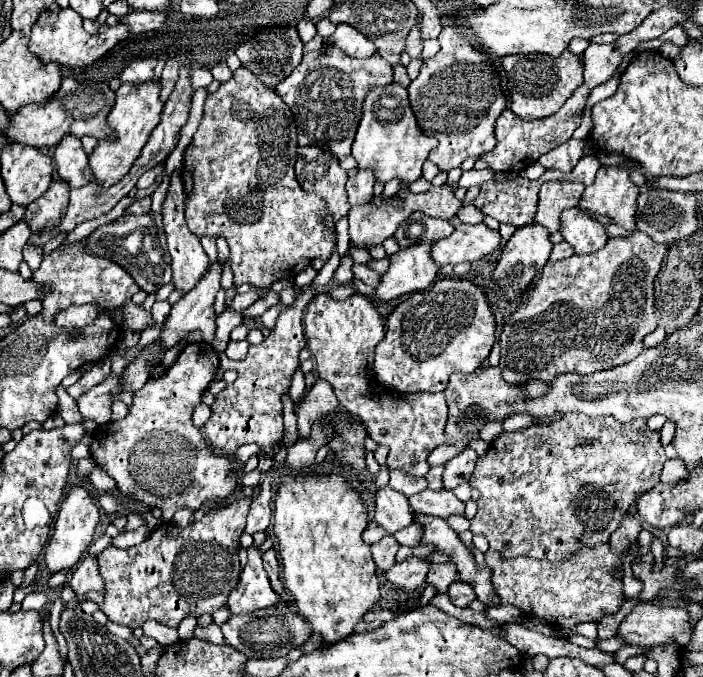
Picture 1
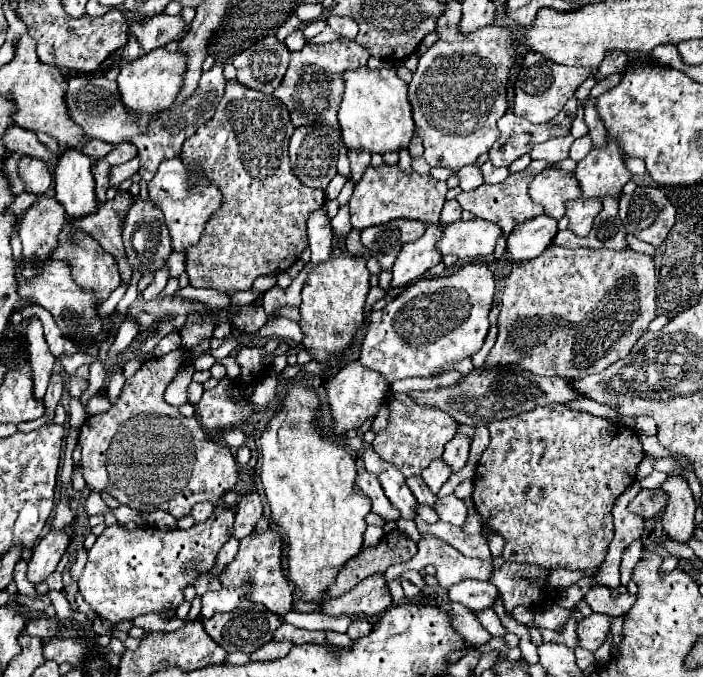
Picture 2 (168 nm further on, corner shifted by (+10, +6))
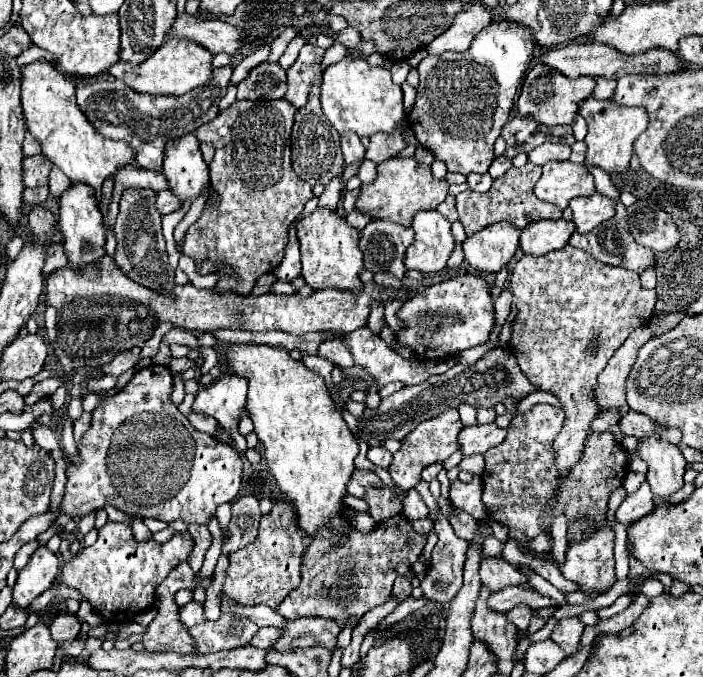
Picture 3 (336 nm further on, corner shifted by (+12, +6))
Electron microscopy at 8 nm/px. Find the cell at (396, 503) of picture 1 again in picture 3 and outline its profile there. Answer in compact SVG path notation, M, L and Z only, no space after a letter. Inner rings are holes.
M354 470L350 482L348 482L348 494L362 498L366 492L366 486L380 486L382 480L372 470Z

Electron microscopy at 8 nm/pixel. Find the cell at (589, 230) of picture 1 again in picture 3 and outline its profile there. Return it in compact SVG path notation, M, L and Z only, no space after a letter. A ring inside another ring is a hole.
M598 192L588 198L574 198L570 202L570 208L574 212L576 230L580 234L584 234L584 232L590 232L592 228L596 228L598 224L610 220L616 214L614 206L616 206L614 200L610 200Z

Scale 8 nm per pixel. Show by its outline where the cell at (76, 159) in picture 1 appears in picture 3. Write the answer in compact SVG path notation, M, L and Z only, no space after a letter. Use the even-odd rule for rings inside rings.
M74 184L60 198L60 232L64 234L64 252L68 256L68 266L88 266L100 262L106 254L106 230L102 226L102 214L98 210L92 190L84 184Z

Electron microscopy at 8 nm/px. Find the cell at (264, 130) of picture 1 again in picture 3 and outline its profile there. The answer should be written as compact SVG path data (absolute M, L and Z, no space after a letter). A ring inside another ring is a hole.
M244 100L234 102L228 110L218 114L218 118L196 130L200 142L212 142L216 148L214 162L210 164L210 176L216 200L212 206L206 204L202 216L188 228L182 252L194 258L194 262L208 258L214 260L216 272L220 270L218 258L228 262L236 270L238 280L220 274L222 280L218 282L216 290L234 290L240 294L250 294L260 274L276 270L276 266L280 266L284 258L284 248L288 244L288 226L300 216L304 204L310 198L314 198L312 186L300 180L290 164L290 130L294 124L294 114L296 108L286 100L270 100L270 102Z

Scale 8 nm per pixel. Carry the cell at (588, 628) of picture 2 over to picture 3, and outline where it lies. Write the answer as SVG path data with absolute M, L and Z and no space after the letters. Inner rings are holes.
M572 616L572 618L558 620L550 638L570 656L570 654L576 652L582 630L584 630L584 624L578 620L578 616Z

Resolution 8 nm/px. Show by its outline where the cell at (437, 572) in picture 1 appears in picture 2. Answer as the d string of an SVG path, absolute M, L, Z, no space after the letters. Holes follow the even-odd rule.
M422 538L420 546L428 544L430 558L434 568L436 568L436 578L442 588L449 589L454 584L466 580L466 578L476 578L476 580L488 580L492 572L492 562L490 560L476 560L476 558L466 558L452 546L440 542L440 540L428 540Z

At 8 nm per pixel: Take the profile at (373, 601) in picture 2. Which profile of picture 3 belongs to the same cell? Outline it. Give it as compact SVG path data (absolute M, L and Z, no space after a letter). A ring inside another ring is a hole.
M298 618L296 622L288 622L282 630L278 640L270 646L272 650L296 650L308 646L322 646L322 648L336 648L336 636L340 634L340 626L334 620L324 618Z

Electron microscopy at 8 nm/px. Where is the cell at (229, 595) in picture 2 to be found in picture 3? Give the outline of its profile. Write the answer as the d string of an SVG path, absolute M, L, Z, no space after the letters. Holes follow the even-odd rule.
M192 600L186 606L182 606L180 608L180 622L184 622L184 626L188 626L188 628L204 622L204 608L202 608L202 604Z

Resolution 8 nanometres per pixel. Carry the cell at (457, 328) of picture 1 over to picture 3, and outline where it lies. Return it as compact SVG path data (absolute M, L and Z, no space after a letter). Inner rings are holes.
M464 274L426 288L424 294L416 294L414 298L406 300L398 316L406 322L406 328L396 334L396 340L410 346L420 360L446 358L462 350L486 344L490 332L496 326L488 284L482 276L474 274Z

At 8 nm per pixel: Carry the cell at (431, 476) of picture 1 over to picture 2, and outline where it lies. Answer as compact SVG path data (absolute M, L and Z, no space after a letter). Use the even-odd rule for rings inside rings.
M434 460L434 462L430 462L428 468L422 470L422 478L434 494L438 494L438 490L448 480L448 476L450 476L450 468L442 460Z

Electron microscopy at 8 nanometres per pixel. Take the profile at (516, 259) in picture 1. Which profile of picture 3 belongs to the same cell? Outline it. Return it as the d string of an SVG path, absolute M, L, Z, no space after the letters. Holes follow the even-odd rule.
M538 220L522 230L520 248L524 250L524 254L532 256L542 256L546 252L560 250L564 248L564 244L568 244L568 238L572 236L574 230L576 230L574 222Z

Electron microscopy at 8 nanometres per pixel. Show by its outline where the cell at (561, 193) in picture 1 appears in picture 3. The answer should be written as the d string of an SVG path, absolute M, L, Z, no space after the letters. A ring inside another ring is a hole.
M548 162L542 168L542 176L534 186L534 194L540 200L552 202L562 210L576 196L592 196L596 192L592 174L572 162Z

